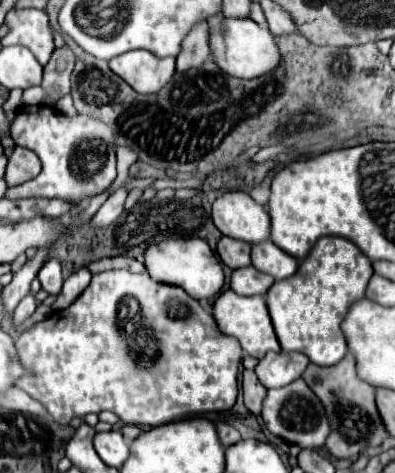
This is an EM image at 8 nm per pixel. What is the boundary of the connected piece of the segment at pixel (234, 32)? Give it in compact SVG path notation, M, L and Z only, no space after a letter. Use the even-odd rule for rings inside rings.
M225 19L221 31L209 35L209 47L213 51L215 63L227 75L237 79L257 79L261 75L269 75L279 67L281 61L281 53L271 31L259 27L251 19Z

